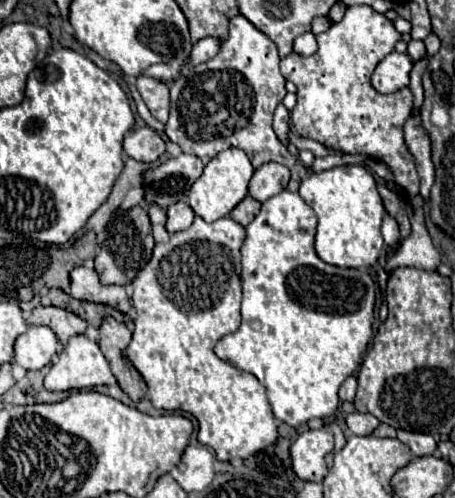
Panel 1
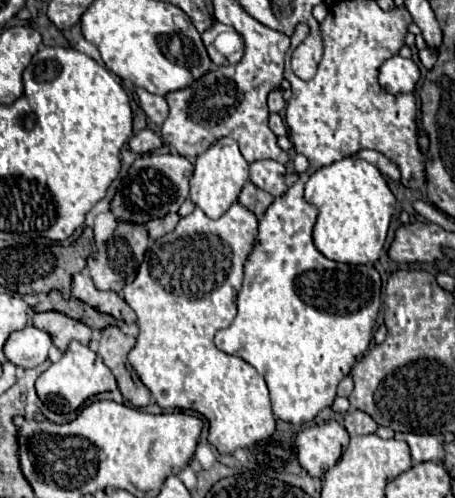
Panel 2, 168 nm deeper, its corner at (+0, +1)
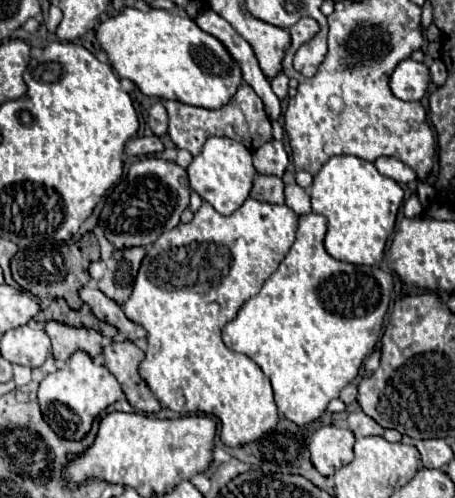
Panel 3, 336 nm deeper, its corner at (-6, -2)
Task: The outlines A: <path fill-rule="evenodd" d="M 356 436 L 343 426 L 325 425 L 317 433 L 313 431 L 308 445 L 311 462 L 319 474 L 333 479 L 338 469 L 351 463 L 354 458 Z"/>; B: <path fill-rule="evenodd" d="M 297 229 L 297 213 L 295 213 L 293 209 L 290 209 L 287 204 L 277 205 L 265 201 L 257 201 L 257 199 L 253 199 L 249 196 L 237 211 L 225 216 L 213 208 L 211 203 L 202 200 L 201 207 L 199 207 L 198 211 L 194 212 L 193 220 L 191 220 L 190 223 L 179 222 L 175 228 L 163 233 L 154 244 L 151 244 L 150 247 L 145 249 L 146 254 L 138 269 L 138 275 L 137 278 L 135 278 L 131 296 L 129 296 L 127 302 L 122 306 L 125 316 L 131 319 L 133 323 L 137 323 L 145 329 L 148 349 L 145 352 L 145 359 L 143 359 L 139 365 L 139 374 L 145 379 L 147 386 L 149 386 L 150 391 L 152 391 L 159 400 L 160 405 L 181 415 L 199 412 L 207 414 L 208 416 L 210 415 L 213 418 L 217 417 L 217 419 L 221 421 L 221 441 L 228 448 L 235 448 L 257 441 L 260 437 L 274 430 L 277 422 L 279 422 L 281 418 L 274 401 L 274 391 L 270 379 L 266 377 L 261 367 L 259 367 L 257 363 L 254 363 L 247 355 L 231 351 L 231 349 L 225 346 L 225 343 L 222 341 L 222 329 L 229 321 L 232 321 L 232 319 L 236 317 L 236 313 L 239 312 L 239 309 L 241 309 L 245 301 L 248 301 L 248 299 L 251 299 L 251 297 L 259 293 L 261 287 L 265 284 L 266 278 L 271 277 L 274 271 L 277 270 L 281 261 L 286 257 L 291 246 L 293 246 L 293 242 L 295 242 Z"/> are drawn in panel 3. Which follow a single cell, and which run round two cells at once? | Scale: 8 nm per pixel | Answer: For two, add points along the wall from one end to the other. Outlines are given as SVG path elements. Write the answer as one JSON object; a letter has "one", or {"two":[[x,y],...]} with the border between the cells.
{"A":"one","B":"one"}

